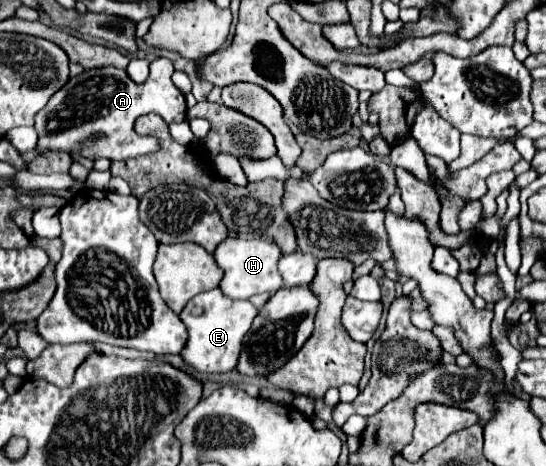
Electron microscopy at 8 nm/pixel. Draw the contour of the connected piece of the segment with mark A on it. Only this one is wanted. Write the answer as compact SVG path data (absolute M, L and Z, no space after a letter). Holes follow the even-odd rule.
M157 57L151 61L151 73L145 83L135 83L127 71L117 67L99 67L87 69L77 77L71 77L69 83L49 99L45 109L35 117L35 129L39 133L39 143L33 151L23 153L25 161L35 159L41 151L59 149L59 151L79 151L89 159L107 157L107 159L129 159L161 149L159 139L141 137L135 133L133 123L143 113L157 113L165 121L183 121L187 113L183 93L173 85L173 63L169 59ZM103 133L103 139L93 135Z

